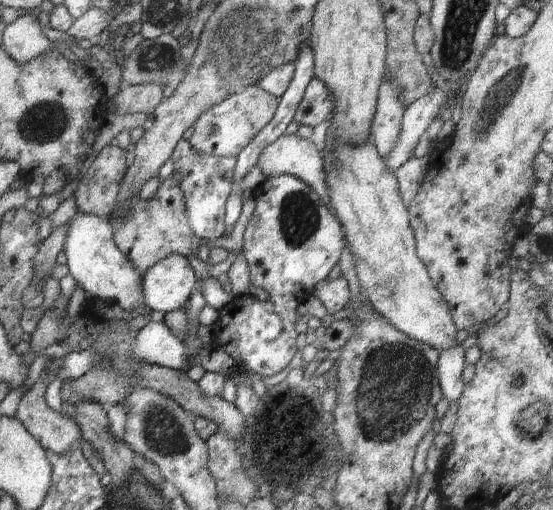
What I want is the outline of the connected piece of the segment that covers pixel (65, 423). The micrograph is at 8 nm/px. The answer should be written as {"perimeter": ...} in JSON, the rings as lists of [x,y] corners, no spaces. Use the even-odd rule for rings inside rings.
{"perimeter":[[[53,359],[45,364],[42,372],[38,374],[34,385],[26,392],[26,396],[23,396],[21,399],[18,410],[16,410],[16,419],[28,432],[30,432],[30,434],[32,434],[32,436],[34,436],[34,438],[36,438],[36,440],[38,440],[38,442],[40,442],[40,444],[42,444],[44,449],[52,450],[52,452],[58,454],[64,454],[64,452],[68,452],[74,444],[78,444],[80,447],[81,442],[84,440],[84,436],[82,436],[80,426],[76,426],[74,420],[52,410],[52,408],[46,404],[45,394],[47,386],[51,382],[48,380],[48,376],[50,376],[48,370],[50,370],[50,366],[52,366],[52,361]]]}

